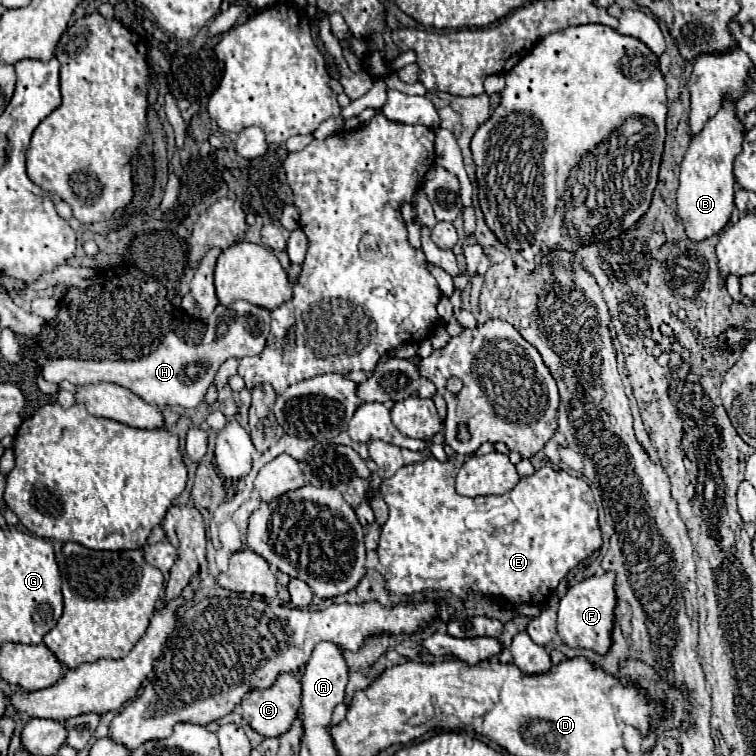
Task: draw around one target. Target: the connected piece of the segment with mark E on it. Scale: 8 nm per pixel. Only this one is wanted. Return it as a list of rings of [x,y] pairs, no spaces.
[[[426,459],[402,467],[398,473],[382,481],[380,491],[390,507],[390,517],[382,525],[378,557],[384,567],[388,593],[410,597],[426,591],[450,591],[464,601],[468,591],[472,591],[512,605],[542,605],[570,569],[600,549],[598,507],[582,477],[572,477],[566,471],[544,465],[536,473],[522,477],[518,485],[504,495],[462,497],[454,489],[456,473],[458,469],[450,461],[442,463],[438,459]]]

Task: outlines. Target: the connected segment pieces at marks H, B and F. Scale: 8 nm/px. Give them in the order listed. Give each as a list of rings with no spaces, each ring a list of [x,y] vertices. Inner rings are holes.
[[[234,301],[230,305],[216,305],[212,311],[212,327],[206,331],[206,337],[200,345],[188,345],[178,339],[174,333],[168,333],[158,349],[150,355],[136,359],[136,361],[74,361],[74,359],[38,359],[40,375],[50,383],[70,381],[74,385],[86,383],[116,383],[150,405],[166,407],[166,405],[180,405],[180,407],[198,407],[218,367],[228,357],[246,357],[258,355],[264,349],[266,337],[270,333],[270,311],[248,301]]]
[[[726,93],[722,105],[714,117],[710,117],[704,129],[692,137],[690,147],[680,165],[680,187],[678,187],[678,215],[686,225],[686,235],[692,241],[702,241],[722,231],[734,211],[734,157],[742,151],[744,125],[738,117],[736,101]]]
[[[604,571],[602,575],[592,575],[572,585],[558,603],[558,635],[568,647],[584,647],[596,653],[606,655],[612,647],[612,629],[614,629],[614,591],[616,575]]]

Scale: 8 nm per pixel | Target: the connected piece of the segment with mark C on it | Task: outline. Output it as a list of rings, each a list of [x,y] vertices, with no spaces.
[[[282,673],[282,675],[278,675],[278,679],[274,681],[272,687],[268,687],[268,689],[254,689],[254,691],[244,695],[244,699],[240,703],[242,717],[262,737],[280,737],[282,733],[286,733],[286,729],[290,729],[294,717],[298,715],[300,693],[302,693],[300,681],[292,673]]]

